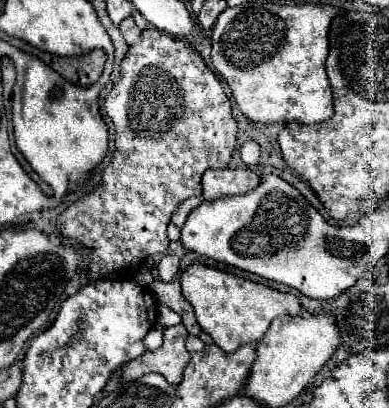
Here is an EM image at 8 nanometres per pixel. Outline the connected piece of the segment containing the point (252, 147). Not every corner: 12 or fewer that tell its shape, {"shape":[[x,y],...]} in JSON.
{"shape":[[253,140],[245,142],[240,157],[247,166],[256,166],[260,147]]}

